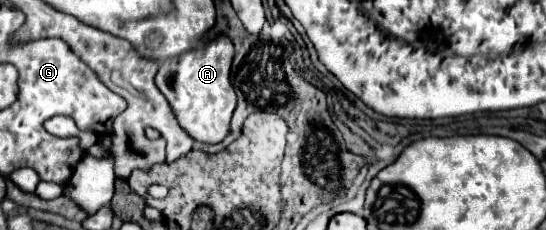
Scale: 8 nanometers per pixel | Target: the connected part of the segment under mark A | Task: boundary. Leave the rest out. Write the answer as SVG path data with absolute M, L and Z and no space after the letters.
M226 37L192 49L172 63L164 61L156 75L156 87L168 99L178 125L202 145L220 143L230 131L230 119L236 107L236 93L230 83L230 65L232 65L234 47Z

